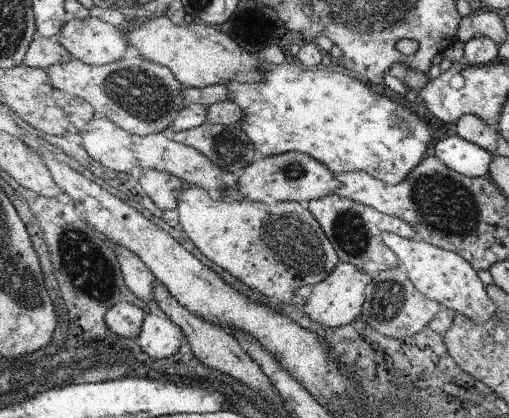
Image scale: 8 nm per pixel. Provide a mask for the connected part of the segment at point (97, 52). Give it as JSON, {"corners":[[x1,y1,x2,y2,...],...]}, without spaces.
{"corners":[[69,17,61,30,59,43,72,58,89,65,107,65,119,61,126,52,124,34,97,17]]}

